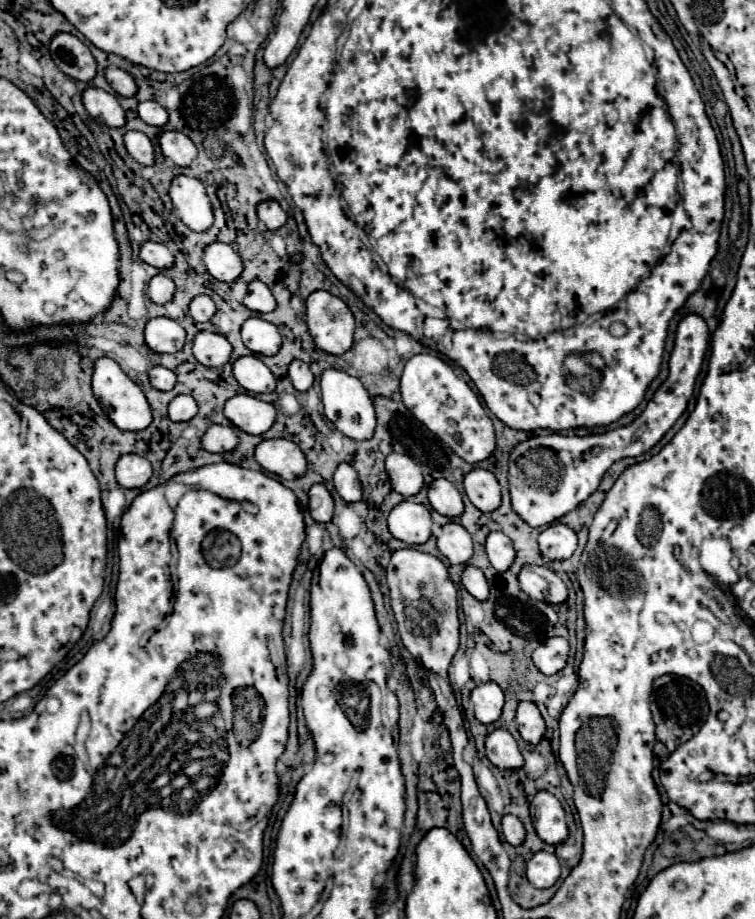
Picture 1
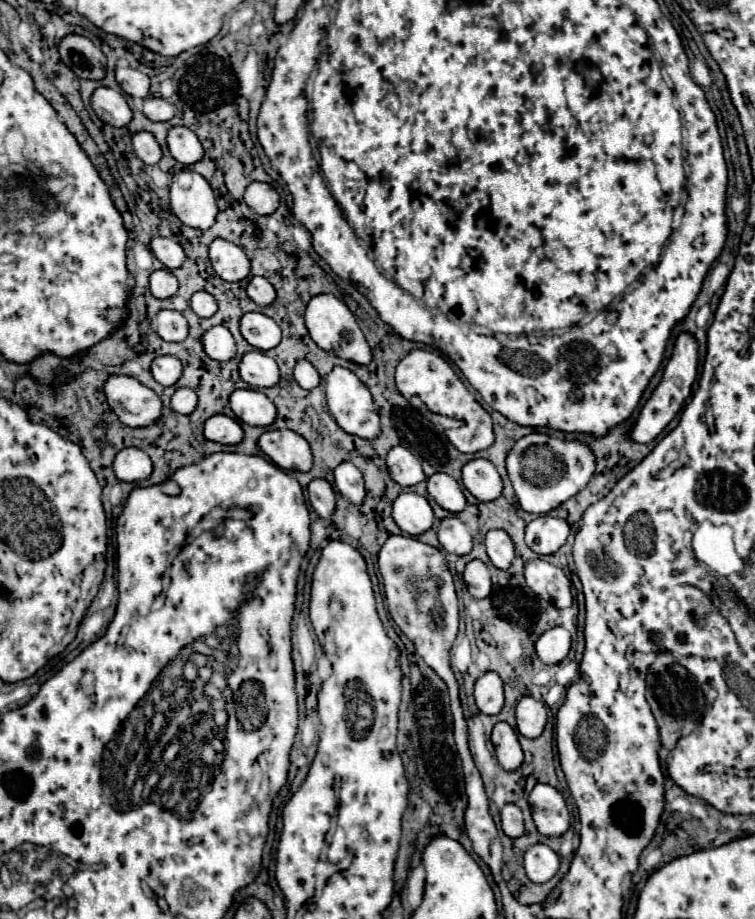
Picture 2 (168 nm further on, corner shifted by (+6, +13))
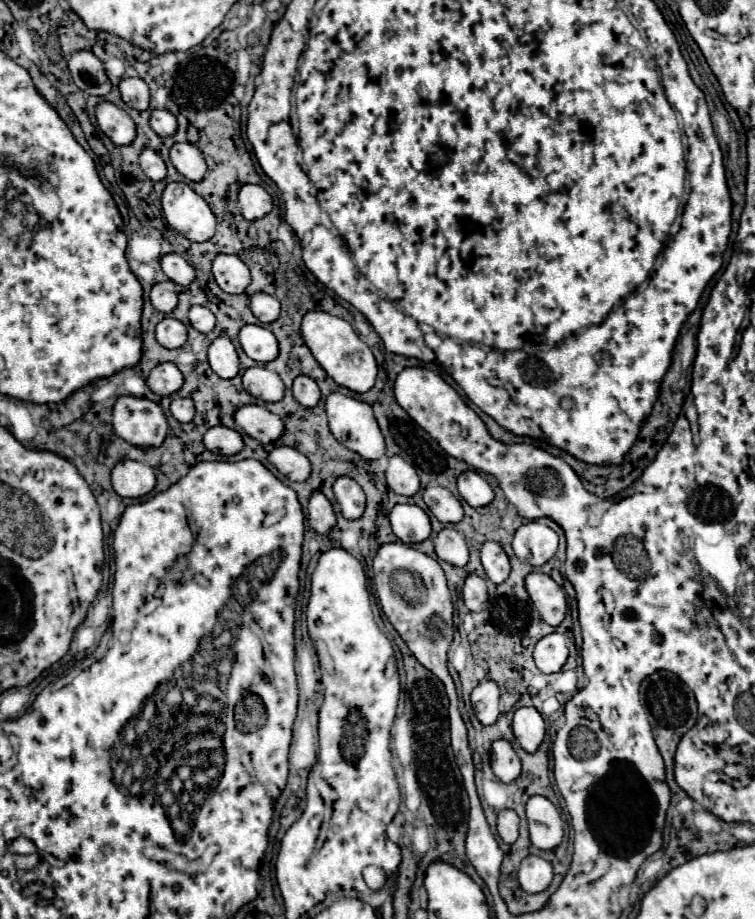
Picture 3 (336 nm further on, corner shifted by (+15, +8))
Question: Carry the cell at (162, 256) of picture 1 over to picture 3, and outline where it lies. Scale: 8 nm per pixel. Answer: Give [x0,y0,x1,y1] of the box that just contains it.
[160,253,194,285]

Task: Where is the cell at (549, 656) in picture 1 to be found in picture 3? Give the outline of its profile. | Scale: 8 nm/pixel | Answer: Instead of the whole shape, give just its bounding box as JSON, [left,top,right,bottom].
[534,633,568,673]

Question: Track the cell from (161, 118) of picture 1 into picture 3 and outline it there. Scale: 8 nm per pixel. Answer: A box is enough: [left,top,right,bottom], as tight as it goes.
[150,109,178,137]

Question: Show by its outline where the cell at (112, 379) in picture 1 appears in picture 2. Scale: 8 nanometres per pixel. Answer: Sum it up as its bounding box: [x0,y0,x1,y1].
[103,376,161,426]

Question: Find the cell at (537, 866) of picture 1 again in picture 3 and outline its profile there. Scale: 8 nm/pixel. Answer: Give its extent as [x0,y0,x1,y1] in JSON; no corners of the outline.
[518,855,554,895]

